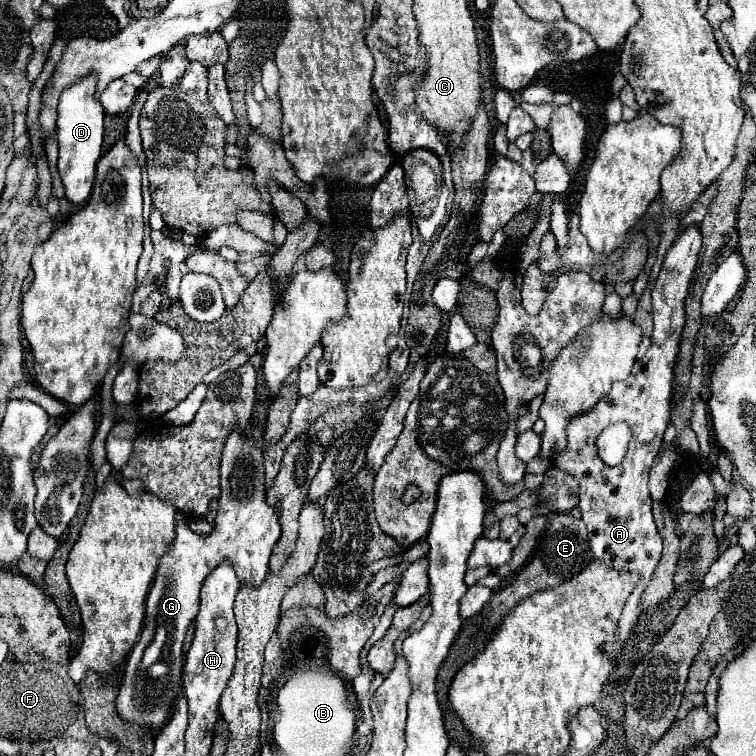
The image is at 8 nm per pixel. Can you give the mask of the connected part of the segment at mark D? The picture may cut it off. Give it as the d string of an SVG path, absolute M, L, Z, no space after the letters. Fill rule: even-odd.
M95 73L85 75L85 79L79 79L61 91L59 117L57 117L59 173L65 185L65 197L73 205L83 205L87 201L87 195L91 195L95 183L95 165L101 157L101 145L103 145L103 119L105 111L97 99Z

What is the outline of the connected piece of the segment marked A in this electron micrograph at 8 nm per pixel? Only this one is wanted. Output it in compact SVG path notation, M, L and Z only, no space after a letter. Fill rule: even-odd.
M699 225L685 227L675 243L669 247L661 273L653 287L653 321L655 329L651 335L651 347L643 359L637 359L631 375L625 381L615 381L611 393L605 395L591 411L575 415L567 423L567 447L555 457L555 465L569 473L579 483L579 509L583 523L591 535L593 557L607 563L607 567L617 571L639 573L641 581L635 587L633 595L627 599L623 613L617 623L617 637L611 643L603 645L603 653L609 659L617 659L629 641L641 611L641 595L659 563L661 557L661 537L657 533L653 513L651 513L651 495L649 495L649 469L657 457L663 441L665 427L671 415L671 391L673 391L673 369L679 355L681 331L685 325L685 297L691 287L693 271L703 243L703 233ZM615 421L627 421L632 430L632 440L627 455L619 467L605 467L595 449L595 439L605 425Z

